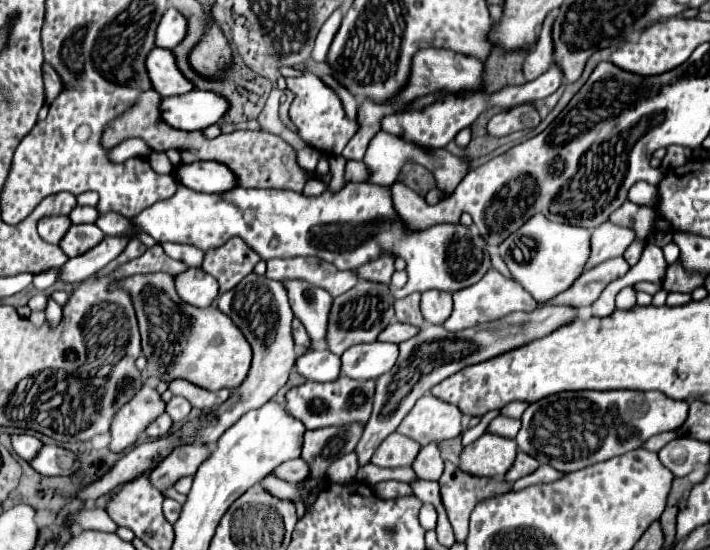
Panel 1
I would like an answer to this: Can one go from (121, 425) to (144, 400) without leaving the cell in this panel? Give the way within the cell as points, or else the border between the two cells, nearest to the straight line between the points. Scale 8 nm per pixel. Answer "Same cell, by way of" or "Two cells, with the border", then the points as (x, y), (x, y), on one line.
Same cell, by way of (122, 426)

